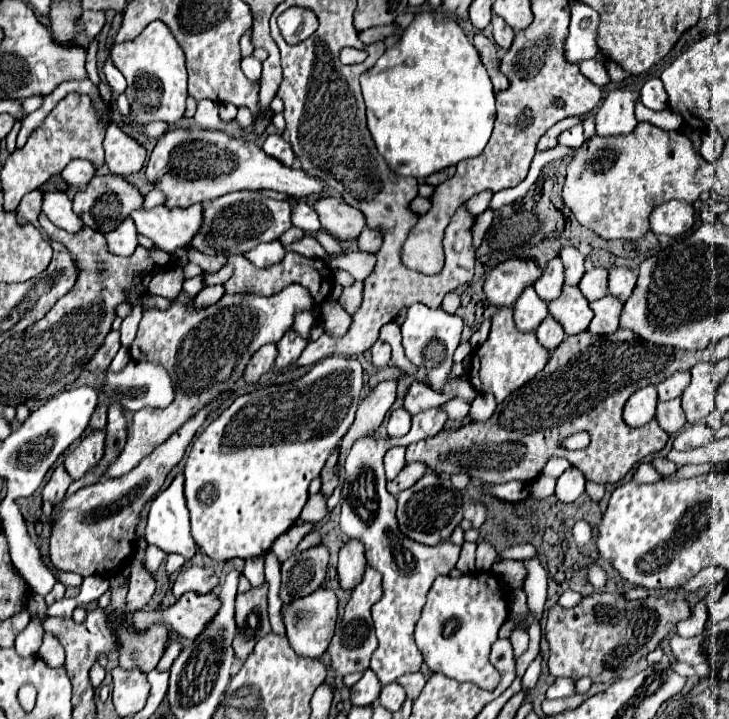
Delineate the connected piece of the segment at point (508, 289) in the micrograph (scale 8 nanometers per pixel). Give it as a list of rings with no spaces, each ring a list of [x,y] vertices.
[[[508,259],[498,263],[484,281],[484,293],[496,307],[512,307],[524,287],[534,285],[542,275],[542,269],[532,259]]]

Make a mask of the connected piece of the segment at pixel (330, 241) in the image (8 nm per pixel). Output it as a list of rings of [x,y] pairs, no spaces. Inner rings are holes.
[[[319,231],[316,239],[323,246],[327,254],[344,253],[339,241],[329,235],[326,231]]]

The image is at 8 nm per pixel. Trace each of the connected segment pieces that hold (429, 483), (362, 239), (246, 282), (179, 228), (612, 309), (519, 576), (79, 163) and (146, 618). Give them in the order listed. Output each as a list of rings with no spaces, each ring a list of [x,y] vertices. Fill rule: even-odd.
[[[428,471],[410,489],[398,493],[396,519],[398,519],[400,531],[406,533],[410,539],[424,543],[424,545],[436,545],[436,543],[448,539],[452,535],[454,527],[460,525],[460,521],[462,521],[462,495],[452,487],[450,481],[440,481],[434,471]]]
[[[364,227],[364,231],[358,237],[358,251],[366,251],[366,253],[376,253],[380,249],[382,243],[382,235],[378,229],[368,229]]]
[[[286,253],[284,259],[272,267],[254,267],[246,257],[242,255],[232,255],[228,257],[230,263],[234,263],[234,275],[226,281],[226,293],[234,295],[234,293],[254,293],[254,295],[262,295],[262,297],[270,297],[270,295],[276,295],[280,293],[284,287],[292,285],[292,283],[298,283],[302,285],[304,289],[310,291],[312,299],[316,299],[318,303],[326,301],[330,291],[332,291],[332,271],[328,265],[324,265],[324,261],[318,261],[318,259],[308,259],[304,255],[298,255],[298,253]]]
[[[196,203],[186,209],[154,207],[150,211],[138,209],[130,215],[136,223],[136,231],[154,241],[154,245],[166,253],[174,253],[178,247],[188,245],[202,223],[202,205]]]
[[[606,295],[598,301],[592,301],[590,303],[590,309],[594,311],[594,319],[588,327],[590,333],[594,335],[610,335],[618,329],[618,319],[620,319],[620,313],[622,313],[622,303],[612,297],[612,295]]]
[[[498,561],[498,563],[494,563],[492,571],[494,571],[496,575],[504,577],[506,581],[510,581],[510,583],[512,583],[514,587],[518,587],[518,589],[522,589],[524,579],[526,579],[526,575],[528,575],[528,571],[526,571],[526,567],[524,567],[522,561]]]
[[[72,159],[64,171],[62,171],[62,179],[70,185],[70,187],[86,187],[86,183],[94,177],[94,167],[90,161],[86,159]]]
[[[214,591],[208,595],[188,593],[164,611],[136,611],[130,613],[126,619],[140,631],[150,627],[152,623],[164,623],[180,633],[180,637],[184,639],[196,639],[208,625],[208,619],[216,615],[216,611],[220,611],[220,599],[216,599]]]

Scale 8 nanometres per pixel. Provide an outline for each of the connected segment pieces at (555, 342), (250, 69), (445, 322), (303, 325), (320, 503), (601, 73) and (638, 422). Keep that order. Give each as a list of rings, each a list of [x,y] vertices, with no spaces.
[[[548,315],[548,317],[540,323],[540,327],[536,327],[536,337],[538,337],[538,341],[540,341],[548,351],[554,351],[554,349],[562,343],[564,335],[566,335],[566,333],[562,331],[560,323],[556,323],[556,319],[552,319],[552,315]]]
[[[246,57],[242,61],[242,69],[250,81],[258,81],[260,73],[262,73],[262,63],[256,57]]]
[[[412,305],[408,307],[408,317],[402,325],[402,345],[406,351],[406,357],[432,381],[432,387],[442,387],[442,393],[454,393],[454,397],[462,397],[472,401],[478,393],[472,389],[472,385],[466,381],[466,377],[454,379],[446,383],[446,377],[452,367],[452,355],[454,349],[460,343],[462,333],[462,319],[458,315],[448,315],[442,309],[430,309],[426,305]]]
[[[300,313],[300,315],[296,315],[292,329],[294,329],[298,335],[302,335],[304,339],[308,339],[308,337],[310,337],[310,329],[312,329],[312,325],[314,325],[314,321],[316,321],[314,313]]]
[[[316,493],[316,495],[308,497],[308,503],[304,505],[304,511],[300,517],[308,523],[316,523],[316,521],[322,521],[326,515],[328,515],[326,499],[322,497],[322,493]]]
[[[590,59],[590,61],[582,61],[580,65],[580,71],[584,77],[588,77],[592,83],[596,85],[606,85],[610,82],[610,77],[606,73],[606,67],[602,61],[596,61],[596,59]]]
[[[648,385],[644,389],[638,389],[624,405],[624,421],[628,427],[642,427],[648,421],[652,421],[656,413],[656,387]]]

